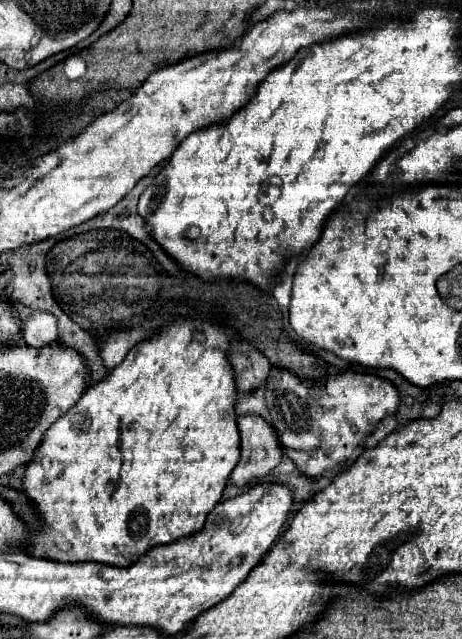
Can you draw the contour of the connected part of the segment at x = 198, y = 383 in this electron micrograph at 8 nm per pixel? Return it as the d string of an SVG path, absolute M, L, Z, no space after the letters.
M192 317L174 319L172 323L162 325L152 337L132 347L126 359L118 367L114 367L106 379L88 387L82 399L48 429L48 433L42 439L42 445L38 447L34 459L28 463L28 469L24 475L24 489L28 497L36 503L44 519L44 529L30 539L32 555L50 557L56 561L96 561L96 563L124 567L134 563L138 555L144 555L150 547L174 543L176 539L188 537L204 527L206 515L220 501L228 475L232 473L240 457L240 431L236 427L236 413L234 413L238 393L236 393L234 375L232 375L232 365L228 365L228 343L232 343L232 339L240 339L238 331L222 321L214 321L214 319L202 321Z

